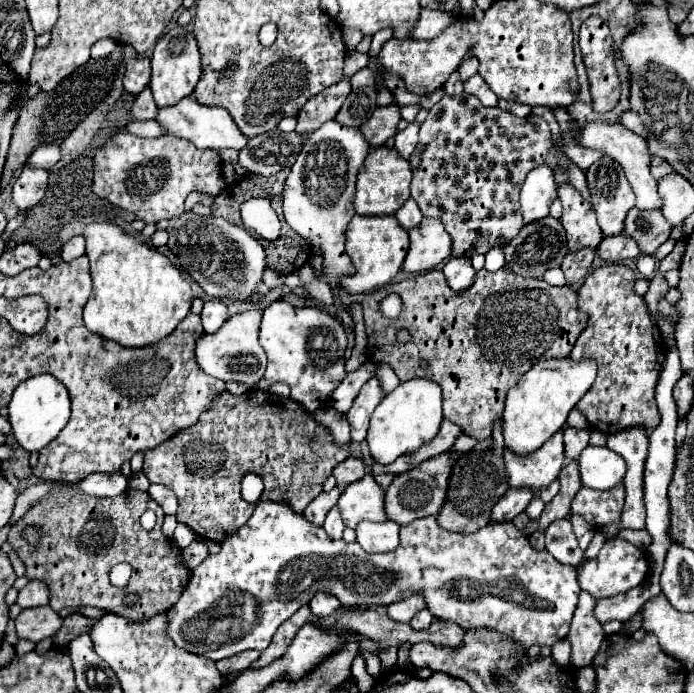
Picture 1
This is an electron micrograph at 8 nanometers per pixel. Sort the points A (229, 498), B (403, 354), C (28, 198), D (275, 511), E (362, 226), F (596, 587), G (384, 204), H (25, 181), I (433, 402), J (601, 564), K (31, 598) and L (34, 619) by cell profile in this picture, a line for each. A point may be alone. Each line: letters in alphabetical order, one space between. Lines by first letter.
A
B
C H
D
E
F J
G
I
K
L

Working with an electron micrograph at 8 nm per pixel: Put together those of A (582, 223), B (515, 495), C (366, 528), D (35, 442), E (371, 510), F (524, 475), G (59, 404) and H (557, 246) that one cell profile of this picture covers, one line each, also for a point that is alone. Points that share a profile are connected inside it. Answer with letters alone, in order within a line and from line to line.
A
B
C
D G
E
F
H

